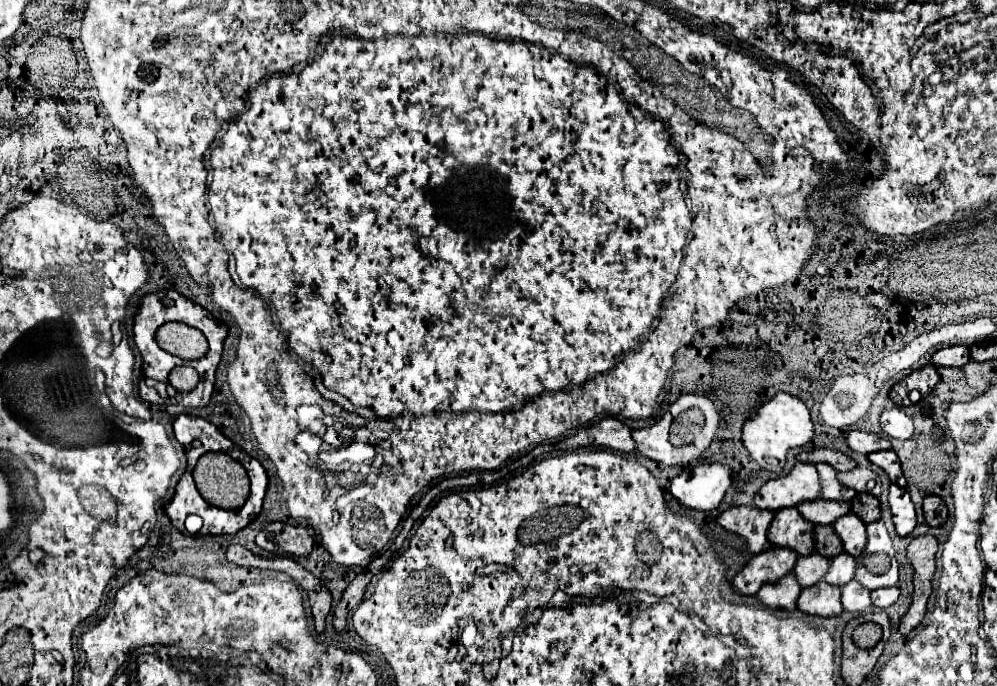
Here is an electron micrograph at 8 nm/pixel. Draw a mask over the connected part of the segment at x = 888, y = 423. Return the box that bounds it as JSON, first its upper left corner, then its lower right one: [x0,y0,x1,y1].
[880,408,914,440]

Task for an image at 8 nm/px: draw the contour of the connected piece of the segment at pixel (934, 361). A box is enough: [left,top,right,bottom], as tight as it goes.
[930,346,970,368]

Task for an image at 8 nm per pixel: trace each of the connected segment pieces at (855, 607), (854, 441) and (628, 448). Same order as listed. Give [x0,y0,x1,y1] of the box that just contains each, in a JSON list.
[[840,580,872,614],[846,430,892,454],[588,416,636,452]]

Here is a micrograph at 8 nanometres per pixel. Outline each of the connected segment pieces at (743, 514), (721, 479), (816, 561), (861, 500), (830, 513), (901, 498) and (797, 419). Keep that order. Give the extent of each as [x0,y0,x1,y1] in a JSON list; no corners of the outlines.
[[716,506,774,554],[670,464,732,510],[794,556,828,588],[850,492,880,522],[796,500,848,524],[888,484,916,536],[742,392,814,472]]

